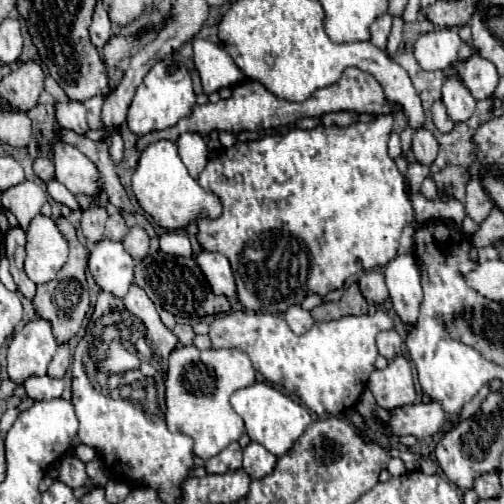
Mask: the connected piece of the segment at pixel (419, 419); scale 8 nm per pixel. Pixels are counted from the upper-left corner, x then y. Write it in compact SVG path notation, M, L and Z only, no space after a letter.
M412 403L404 407L396 407L390 411L390 421L386 423L388 431L396 437L414 435L418 439L432 437L446 421L446 413L440 403Z

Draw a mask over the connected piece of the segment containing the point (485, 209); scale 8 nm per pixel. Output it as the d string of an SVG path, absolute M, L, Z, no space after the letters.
M470 179L466 185L466 213L476 221L482 223L490 209L494 207L490 195L484 191L482 183L478 179Z

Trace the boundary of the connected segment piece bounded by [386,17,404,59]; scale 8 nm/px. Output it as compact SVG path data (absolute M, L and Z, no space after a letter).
M394 17L394 23L392 23L392 33L388 37L388 49L386 49L386 55L392 59L400 47L400 41L402 41L402 27L404 27L404 21L400 17Z

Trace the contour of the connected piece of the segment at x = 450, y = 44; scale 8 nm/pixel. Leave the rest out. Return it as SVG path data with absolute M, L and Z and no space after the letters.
M440 29L420 35L414 45L414 57L426 71L444 71L458 57L458 49L462 47L462 39L458 37L458 29Z

